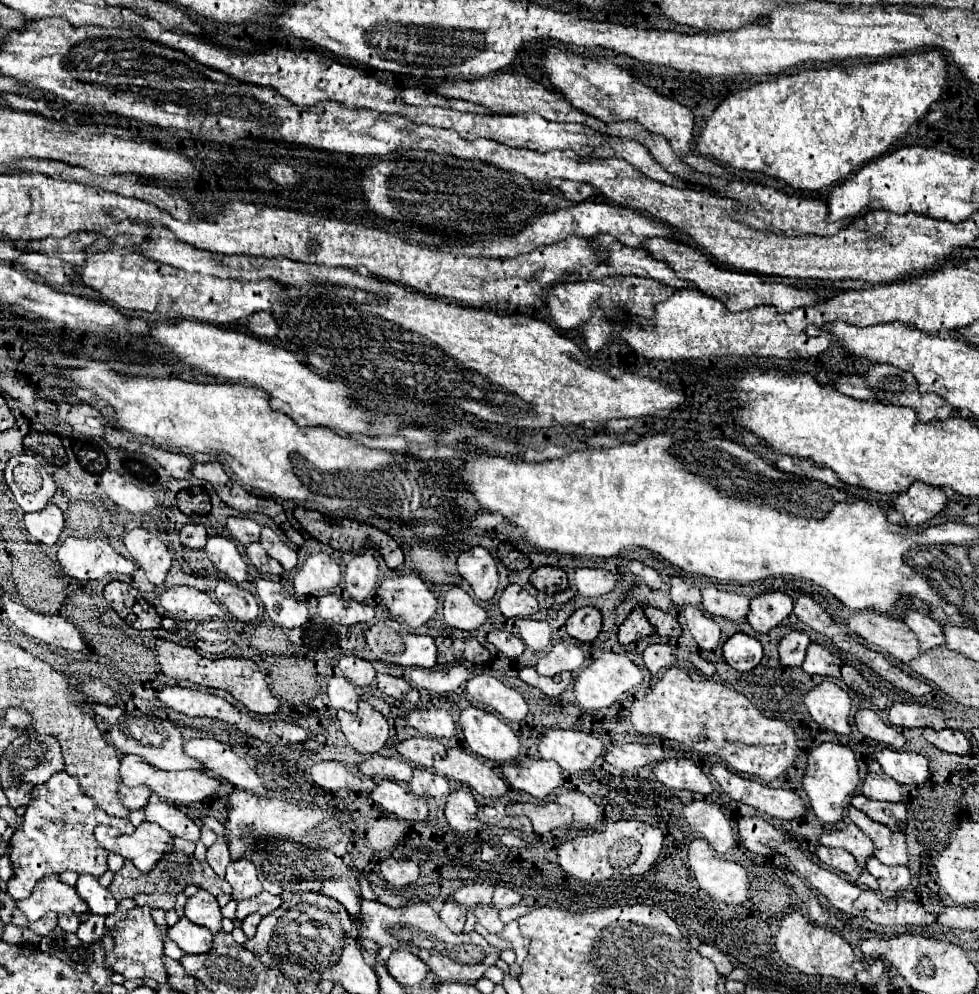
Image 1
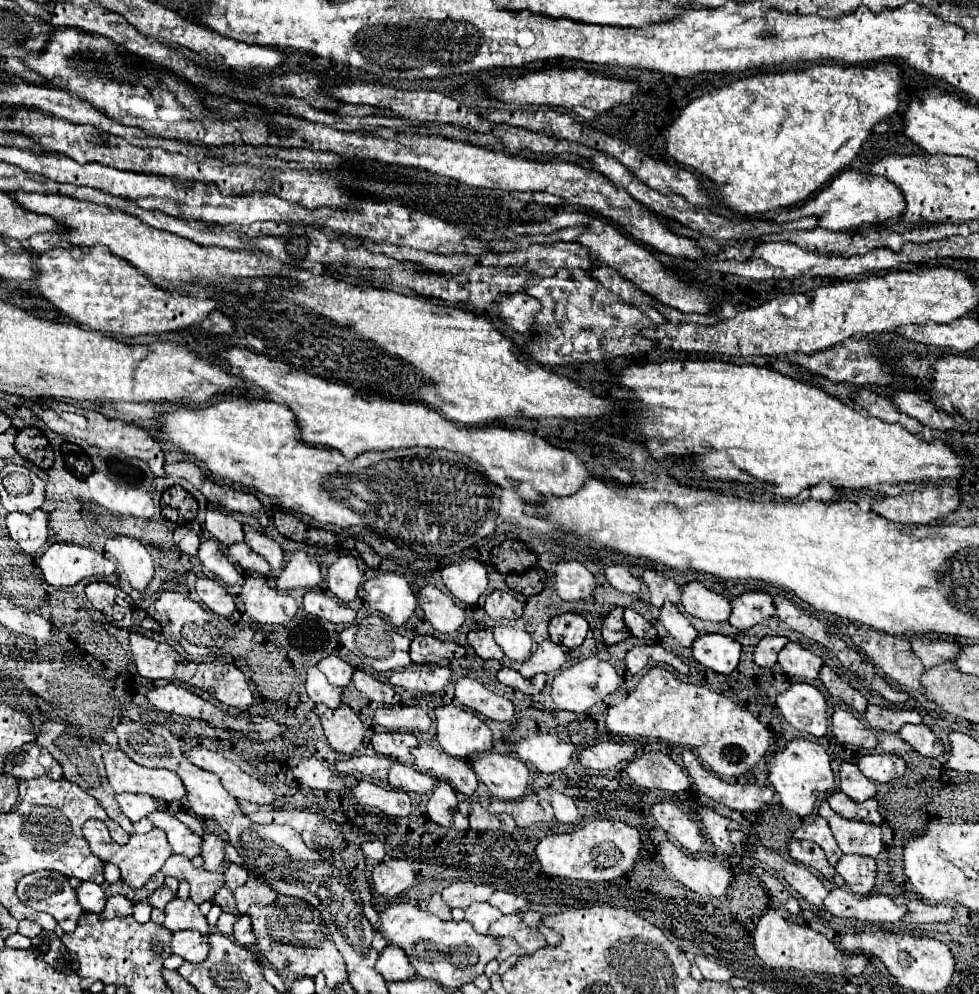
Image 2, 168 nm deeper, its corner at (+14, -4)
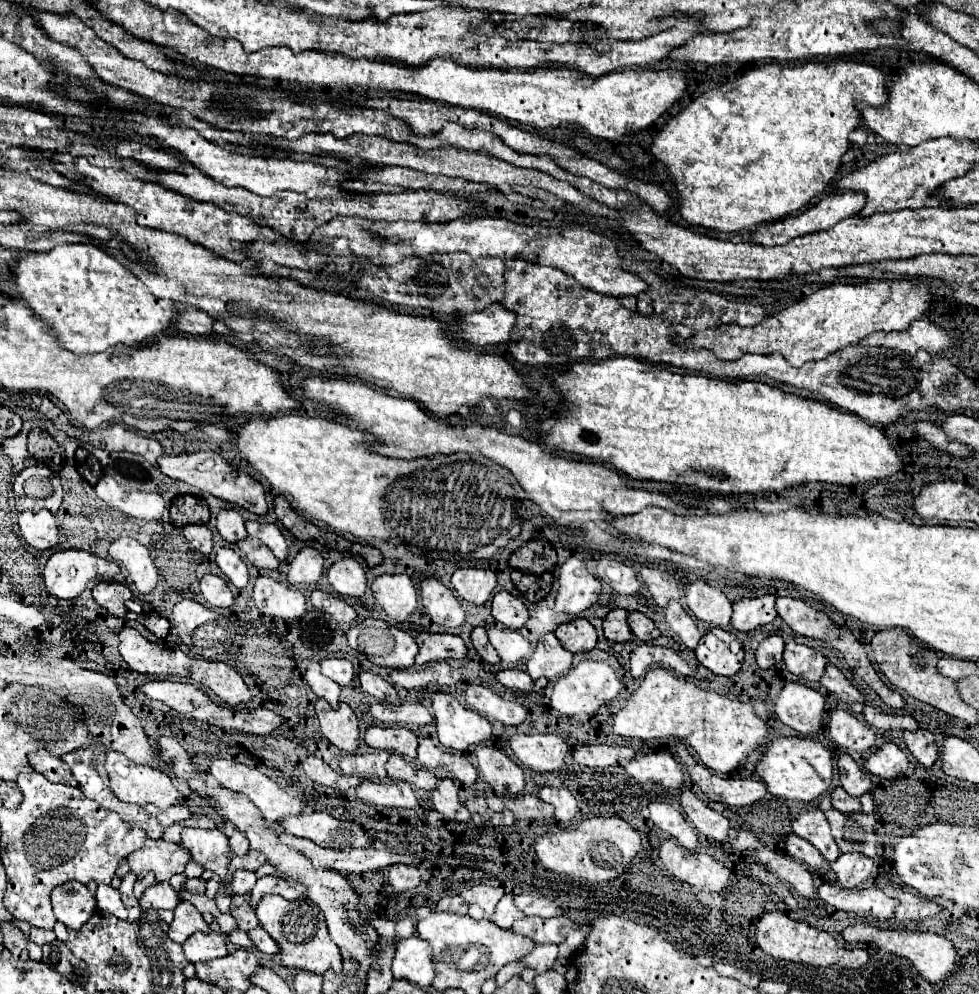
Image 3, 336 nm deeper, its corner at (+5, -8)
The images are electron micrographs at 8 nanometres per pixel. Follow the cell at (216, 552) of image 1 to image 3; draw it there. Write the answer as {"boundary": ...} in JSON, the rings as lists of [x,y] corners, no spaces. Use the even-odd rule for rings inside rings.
{"boundary":[[[220,548],[216,552],[216,564],[222,570],[222,574],[236,586],[236,588],[244,588],[248,584],[250,572],[246,562],[240,558],[240,554],[232,548]]]}

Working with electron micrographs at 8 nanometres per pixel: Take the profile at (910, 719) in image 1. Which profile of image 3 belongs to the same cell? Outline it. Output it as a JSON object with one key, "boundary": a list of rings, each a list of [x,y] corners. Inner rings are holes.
{"boundary":[[[868,704],[864,706],[862,716],[872,728],[878,728],[878,730],[918,730],[918,724],[912,716],[884,714],[884,712],[878,712],[876,708],[868,706]]]}

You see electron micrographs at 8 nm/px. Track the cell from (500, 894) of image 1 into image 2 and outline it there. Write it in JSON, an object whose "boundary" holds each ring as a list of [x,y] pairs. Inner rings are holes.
{"boundary":[[[493,892],[493,896],[487,900],[489,904],[493,904],[495,908],[499,908],[503,914],[511,914],[511,912],[517,912],[517,894],[511,894],[511,892]]]}

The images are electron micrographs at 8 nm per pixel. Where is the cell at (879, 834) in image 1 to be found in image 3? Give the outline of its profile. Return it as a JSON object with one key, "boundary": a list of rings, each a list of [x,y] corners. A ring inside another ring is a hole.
{"boundary":[[[822,796],[820,810],[826,814],[832,828],[832,836],[842,852],[860,852],[868,858],[876,858],[878,852],[878,820],[872,814],[838,812],[830,804],[830,796]]]}

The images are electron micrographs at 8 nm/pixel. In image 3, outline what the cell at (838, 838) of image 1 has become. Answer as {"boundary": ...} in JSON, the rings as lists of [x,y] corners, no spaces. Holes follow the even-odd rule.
{"boundary":[[[810,808],[806,812],[800,812],[792,822],[792,830],[796,836],[800,836],[800,838],[808,840],[812,846],[816,846],[818,852],[826,860],[836,860],[840,856],[840,848],[836,846],[832,834],[830,834],[828,820],[820,808]]]}

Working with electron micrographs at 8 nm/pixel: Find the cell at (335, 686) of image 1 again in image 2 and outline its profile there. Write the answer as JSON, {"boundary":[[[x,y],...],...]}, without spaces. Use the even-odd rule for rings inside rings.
{"boundary":[[[317,666],[307,670],[307,694],[315,704],[325,704],[327,708],[339,708],[341,704],[341,696],[339,696],[339,688],[331,686],[325,680],[325,674],[319,672]]]}

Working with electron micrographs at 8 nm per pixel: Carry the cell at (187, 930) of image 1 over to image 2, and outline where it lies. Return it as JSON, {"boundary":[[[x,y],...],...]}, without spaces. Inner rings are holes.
{"boundary":[[[181,930],[171,934],[171,954],[181,956],[187,962],[201,962],[209,954],[207,936],[193,930]]]}

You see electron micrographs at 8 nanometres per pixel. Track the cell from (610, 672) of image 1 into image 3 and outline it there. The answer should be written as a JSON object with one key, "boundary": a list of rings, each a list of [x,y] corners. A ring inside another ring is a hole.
{"boundary":[[[582,660],[578,666],[570,668],[570,672],[566,676],[556,680],[556,684],[552,686],[550,706],[554,710],[558,710],[562,716],[574,716],[574,714],[582,714],[582,712],[592,714],[602,704],[610,702],[620,692],[620,688],[622,688],[622,684],[608,664],[594,662],[594,660]]]}

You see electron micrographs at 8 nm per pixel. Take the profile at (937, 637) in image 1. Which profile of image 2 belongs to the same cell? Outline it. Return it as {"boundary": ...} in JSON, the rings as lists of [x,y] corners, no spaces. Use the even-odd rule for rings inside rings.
{"boundary":[[[913,636],[909,638],[913,652],[917,658],[923,662],[925,668],[937,666],[941,662],[949,662],[957,656],[959,646],[955,642],[947,640],[937,640],[937,638],[923,638],[923,636]]]}

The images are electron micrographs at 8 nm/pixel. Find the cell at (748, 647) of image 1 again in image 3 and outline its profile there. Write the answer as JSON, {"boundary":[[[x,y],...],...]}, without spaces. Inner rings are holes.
{"boundary":[[[710,628],[694,650],[696,658],[718,676],[734,676],[744,660],[742,640],[722,628]]]}

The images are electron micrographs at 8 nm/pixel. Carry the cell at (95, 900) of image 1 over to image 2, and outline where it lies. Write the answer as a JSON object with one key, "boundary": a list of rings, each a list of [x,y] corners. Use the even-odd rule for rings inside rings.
{"boundary":[[[81,882],[81,886],[77,888],[77,900],[79,900],[83,912],[101,914],[103,906],[105,906],[105,892],[101,890],[101,886],[97,886],[93,882]]]}

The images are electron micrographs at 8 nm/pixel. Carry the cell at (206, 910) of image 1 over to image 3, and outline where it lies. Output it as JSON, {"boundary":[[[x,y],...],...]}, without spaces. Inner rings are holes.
{"boundary":[[[180,902],[174,908],[174,920],[170,924],[170,932],[168,936],[178,942],[184,944],[184,940],[194,934],[194,932],[208,932],[208,924],[202,920],[202,914],[190,904],[190,902]]]}

